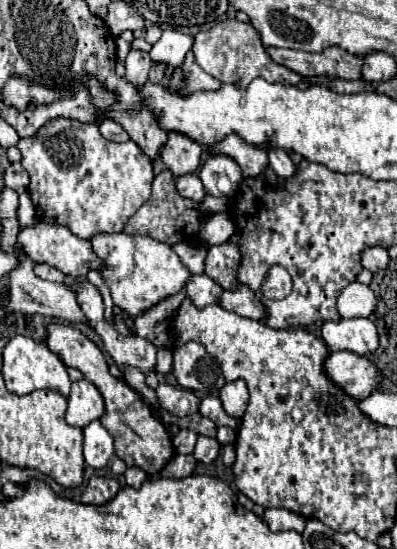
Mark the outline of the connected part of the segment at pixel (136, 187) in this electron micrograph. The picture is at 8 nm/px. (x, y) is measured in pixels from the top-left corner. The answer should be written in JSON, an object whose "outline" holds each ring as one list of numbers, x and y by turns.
{"outline":[[68,118,48,120,32,138,18,142,22,152,22,166,30,174,28,194,36,206,36,214,46,224,62,224,76,236,92,238,96,234,122,232,126,220,150,198,150,184,154,180,150,158,132,140,116,144,106,140,96,124,84,124]]}

